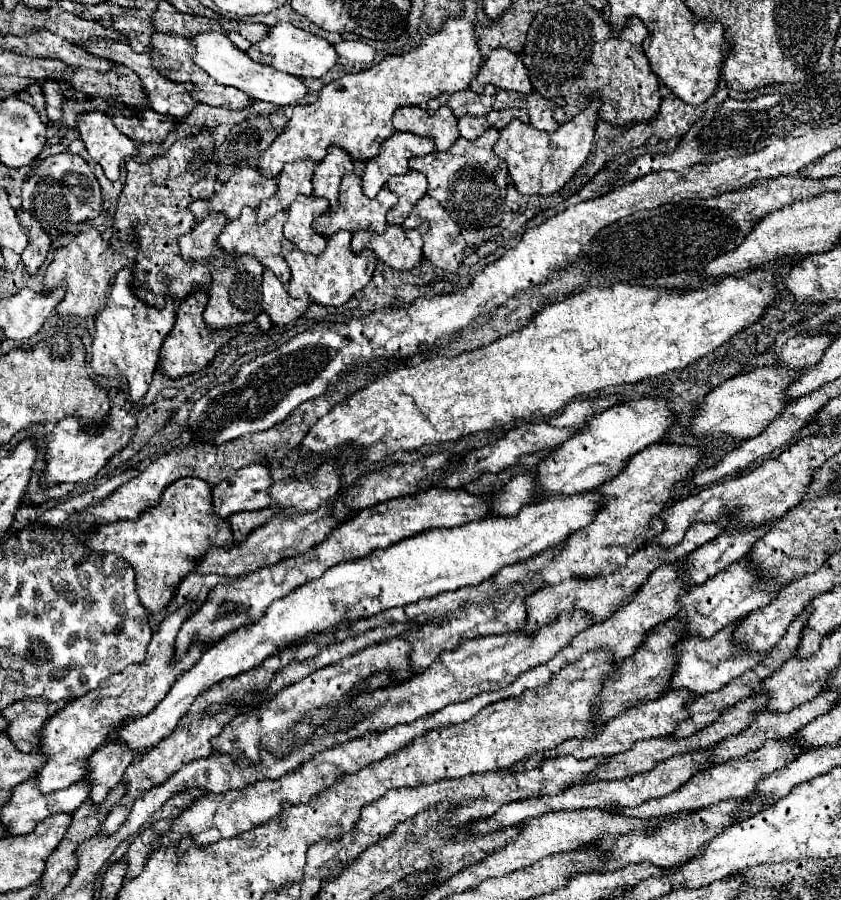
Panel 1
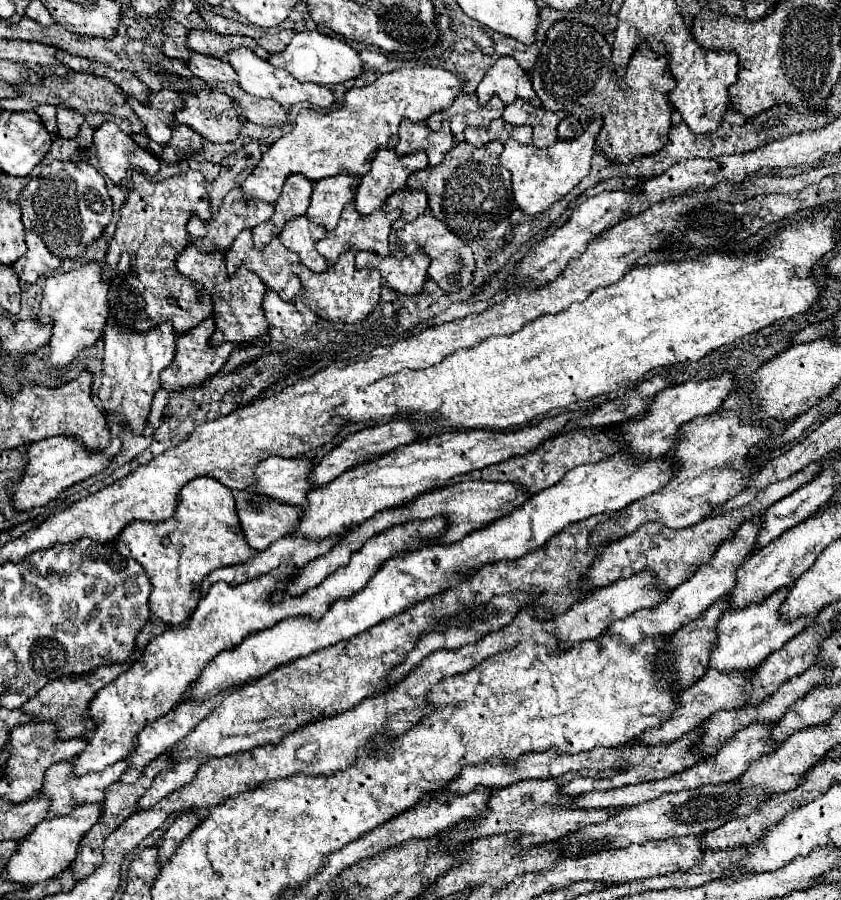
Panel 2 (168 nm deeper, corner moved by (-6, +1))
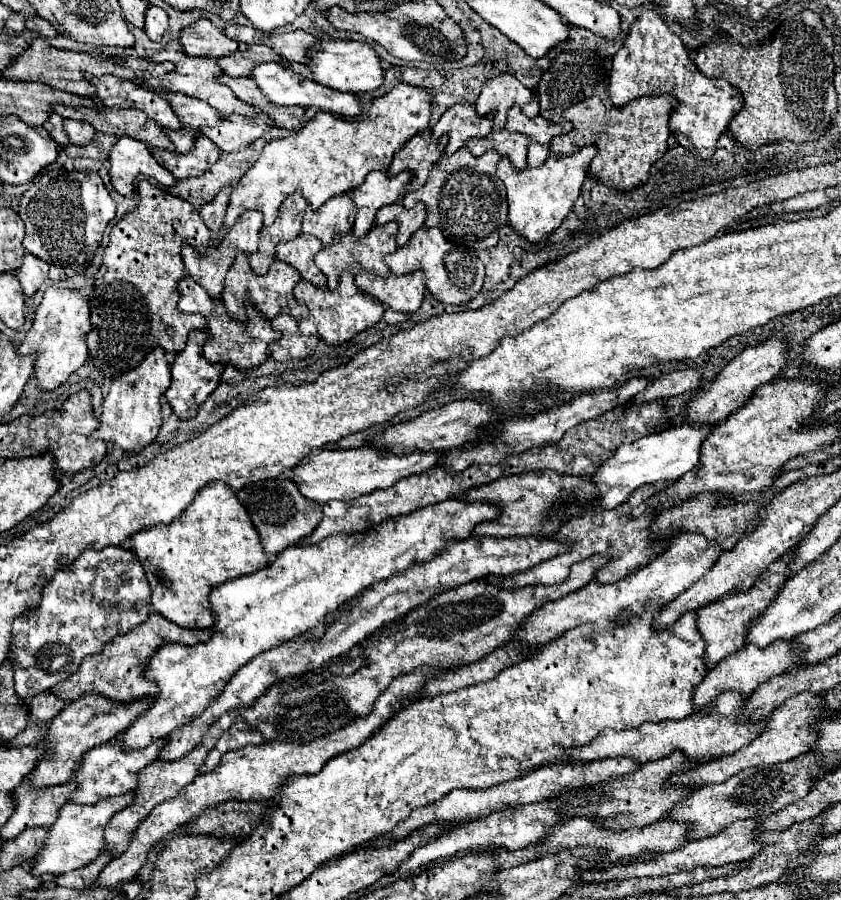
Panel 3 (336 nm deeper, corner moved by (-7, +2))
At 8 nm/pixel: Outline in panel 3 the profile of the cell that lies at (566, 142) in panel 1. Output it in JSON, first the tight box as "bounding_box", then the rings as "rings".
{"bounding_box":[498,146,596,242],"rings":[[[584,146],[574,154],[566,154],[566,156],[558,156],[552,154],[546,158],[546,162],[538,168],[530,168],[526,166],[524,170],[516,170],[510,160],[500,158],[498,162],[498,178],[504,180],[506,184],[506,196],[508,196],[508,220],[514,226],[514,230],[524,236],[530,242],[542,242],[550,236],[550,232],[554,232],[564,216],[570,212],[570,208],[574,206],[578,194],[580,194],[580,186],[584,182],[584,178],[588,176],[588,168],[592,158],[596,156],[596,146]]]}

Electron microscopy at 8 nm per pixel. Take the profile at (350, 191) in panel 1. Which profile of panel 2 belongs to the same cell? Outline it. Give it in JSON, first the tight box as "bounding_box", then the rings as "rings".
{"bounding_box":[317,205,399,265],"rings":[[[347,205],[343,209],[343,215],[337,223],[337,227],[333,231],[327,233],[325,239],[317,241],[317,253],[325,257],[325,261],[329,265],[333,265],[341,253],[345,251],[371,251],[377,253],[379,257],[387,257],[389,255],[389,247],[387,247],[387,237],[391,233],[391,223],[399,219],[399,211],[385,211],[385,209],[377,209],[377,213],[371,213],[369,217],[361,217],[359,213],[355,213],[355,205]]]}

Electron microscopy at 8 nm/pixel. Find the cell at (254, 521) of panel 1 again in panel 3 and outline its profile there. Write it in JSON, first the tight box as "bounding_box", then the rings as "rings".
{"bounding_box":[238,476,322,556],"rings":[[[284,476],[244,486],[238,492],[238,500],[246,508],[254,528],[258,530],[262,548],[268,556],[276,556],[284,548],[288,548],[288,546],[296,544],[298,540],[306,538],[308,532],[314,530],[318,526],[318,522],[322,520],[322,506],[314,500],[306,500],[298,492],[298,488],[294,486],[294,482],[290,482]]]}

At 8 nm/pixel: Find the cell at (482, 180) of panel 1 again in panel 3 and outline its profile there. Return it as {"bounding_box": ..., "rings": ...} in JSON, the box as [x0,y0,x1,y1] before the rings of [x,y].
{"bounding_box":[404,148,508,248],"rings":[[[460,148],[450,158],[440,158],[426,182],[426,186],[404,196],[404,206],[412,208],[416,202],[426,204],[426,222],[424,226],[443,225],[442,231],[454,244],[470,248],[490,248],[498,244],[500,228],[508,224],[508,204],[506,204],[506,186],[496,178],[498,152],[486,152],[486,158],[476,158],[468,148]]]}

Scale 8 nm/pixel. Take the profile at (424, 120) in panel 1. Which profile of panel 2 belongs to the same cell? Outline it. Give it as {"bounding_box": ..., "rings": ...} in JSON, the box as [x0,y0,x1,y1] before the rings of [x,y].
{"bounding_box":[395,121,453,167],"rings":[[[403,121],[399,127],[399,145],[395,147],[397,155],[411,155],[415,151],[425,151],[429,157],[429,167],[435,167],[443,161],[445,153],[453,149],[453,133],[449,131],[449,121],[443,121],[439,131],[431,131],[425,123]]]}

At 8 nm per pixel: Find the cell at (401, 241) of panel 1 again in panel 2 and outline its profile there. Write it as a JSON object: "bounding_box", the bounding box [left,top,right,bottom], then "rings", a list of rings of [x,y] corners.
{"bounding_box":[355,253,429,295],"rings":[[[357,253],[355,267],[377,269],[381,273],[383,285],[403,295],[415,295],[421,291],[427,279],[429,257],[425,257],[425,253],[415,253],[413,257],[403,257],[403,259],[397,259],[393,255],[381,259],[375,253]]]}

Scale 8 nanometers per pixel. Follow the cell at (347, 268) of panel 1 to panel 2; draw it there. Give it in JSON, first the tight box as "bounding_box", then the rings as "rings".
{"bounding_box":[293,253,381,323],"rings":[[[345,253],[339,257],[337,265],[329,267],[325,273],[309,273],[305,265],[293,267],[295,275],[303,285],[303,303],[325,321],[361,323],[380,301],[381,275],[375,269],[355,269],[355,253]]]}

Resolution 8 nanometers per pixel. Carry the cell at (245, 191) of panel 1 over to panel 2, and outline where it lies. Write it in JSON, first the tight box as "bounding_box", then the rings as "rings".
{"bounding_box":[187,187,273,253],"rings":[[[241,187],[231,189],[231,193],[225,197],[225,201],[219,207],[217,217],[213,217],[211,221],[201,221],[201,219],[189,219],[187,223],[187,233],[189,233],[189,241],[193,245],[199,247],[201,253],[213,253],[213,251],[229,251],[235,237],[243,231],[243,229],[253,229],[259,223],[267,223],[273,215],[273,205],[265,205],[263,201],[245,201],[241,197]]]}

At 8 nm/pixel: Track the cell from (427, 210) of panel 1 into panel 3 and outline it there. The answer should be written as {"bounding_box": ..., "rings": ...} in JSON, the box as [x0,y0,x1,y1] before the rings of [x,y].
{"bounding_box":[384,228,484,304],"rings":[[[420,228],[410,236],[410,240],[400,246],[394,254],[386,256],[384,262],[390,266],[392,274],[406,274],[414,270],[422,270],[426,276],[426,288],[446,304],[466,304],[470,302],[478,290],[482,288],[484,280],[484,264],[476,256],[476,252],[468,246],[456,246],[454,242],[446,240],[440,228]]]}

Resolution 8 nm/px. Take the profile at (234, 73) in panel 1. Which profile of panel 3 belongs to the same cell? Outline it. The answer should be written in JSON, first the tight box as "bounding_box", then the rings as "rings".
{"bounding_box":[250,62,360,116],"rings":[[[262,62],[258,64],[250,78],[258,84],[258,88],[266,94],[266,98],[272,100],[272,104],[280,104],[280,106],[316,106],[324,112],[334,112],[338,116],[358,116],[360,114],[360,104],[358,104],[358,98],[354,94],[348,94],[348,92],[334,92],[332,88],[326,88],[322,84],[316,84],[314,80],[308,80],[300,74],[296,74],[294,70],[290,68],[284,68],[282,64],[278,62]]]}

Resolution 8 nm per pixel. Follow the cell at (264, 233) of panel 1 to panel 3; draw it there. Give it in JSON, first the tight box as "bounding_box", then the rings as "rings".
{"bounding_box":[222,256,302,320],"rings":[[[236,256],[234,264],[230,266],[230,272],[226,274],[226,282],[224,282],[224,292],[222,292],[222,300],[230,312],[230,316],[238,318],[238,320],[246,320],[246,308],[242,308],[244,300],[250,300],[266,318],[274,318],[276,314],[290,314],[294,318],[300,318],[302,312],[298,300],[294,300],[294,284],[300,280],[298,272],[294,272],[294,268],[290,268],[286,262],[274,258],[274,262],[270,264],[270,270],[260,276],[256,272],[252,272],[250,264],[248,264],[248,256]]]}

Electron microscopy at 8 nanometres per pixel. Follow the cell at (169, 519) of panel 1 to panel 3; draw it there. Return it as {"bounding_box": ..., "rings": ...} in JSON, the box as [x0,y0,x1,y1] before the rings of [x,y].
{"bounding_box":[130,480,270,628],"rings":[[[220,480],[200,488],[194,502],[174,522],[142,528],[130,542],[132,552],[148,576],[152,608],[182,628],[210,628],[214,624],[208,610],[208,594],[212,588],[270,564],[270,558],[260,548],[260,538],[254,532],[248,512],[232,488]]]}

